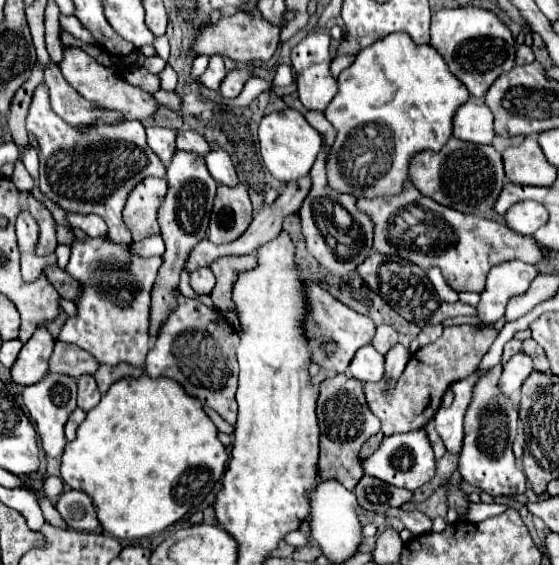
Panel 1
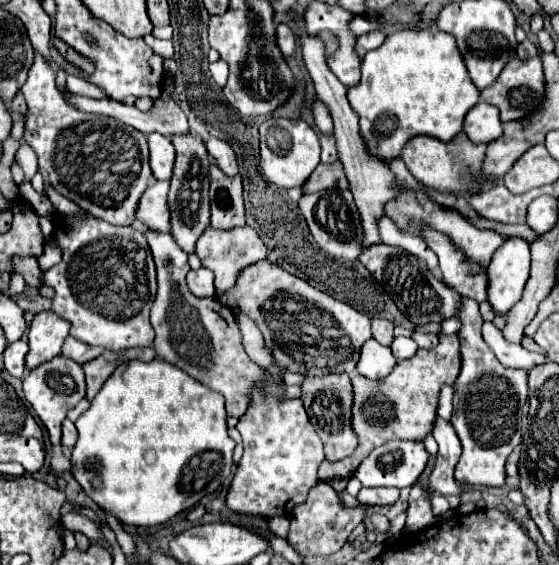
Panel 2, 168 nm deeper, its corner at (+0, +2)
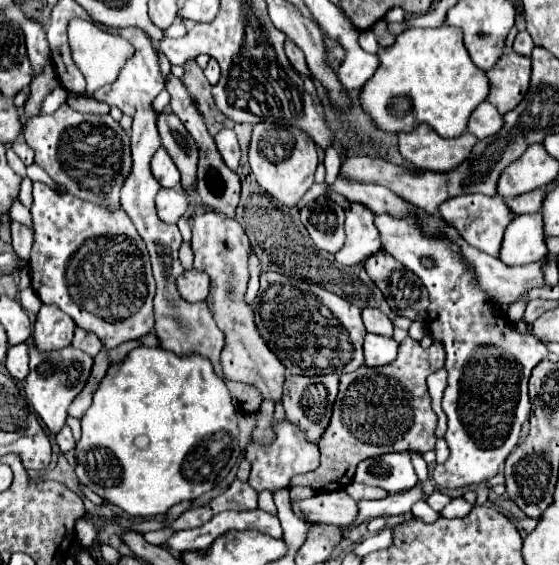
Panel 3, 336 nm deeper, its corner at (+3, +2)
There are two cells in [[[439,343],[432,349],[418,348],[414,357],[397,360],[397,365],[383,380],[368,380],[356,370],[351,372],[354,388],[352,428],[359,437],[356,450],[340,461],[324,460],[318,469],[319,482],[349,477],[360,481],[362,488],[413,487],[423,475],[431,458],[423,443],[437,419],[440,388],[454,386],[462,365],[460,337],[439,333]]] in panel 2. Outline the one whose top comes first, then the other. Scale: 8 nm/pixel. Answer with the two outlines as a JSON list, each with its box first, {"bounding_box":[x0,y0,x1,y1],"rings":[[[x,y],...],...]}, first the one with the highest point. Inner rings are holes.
[{"bounding_box":[318,332,462,482],"rings":[[[441,332],[437,337],[439,343],[436,347],[418,348],[414,357],[397,360],[397,365],[383,380],[368,380],[356,370],[351,372],[354,388],[352,428],[358,434],[359,444],[349,457],[335,462],[324,460],[318,469],[319,482],[335,478],[349,480],[371,451],[388,440],[423,441],[426,435],[431,434],[437,419],[440,388],[456,384],[462,365],[460,337]]]},{"bounding_box":[353,440,431,488],"rings":[[[388,440],[371,451],[370,455],[360,463],[353,477],[360,481],[362,488],[411,488],[423,476],[423,471],[430,458],[431,453],[428,452],[423,441]]]}]

